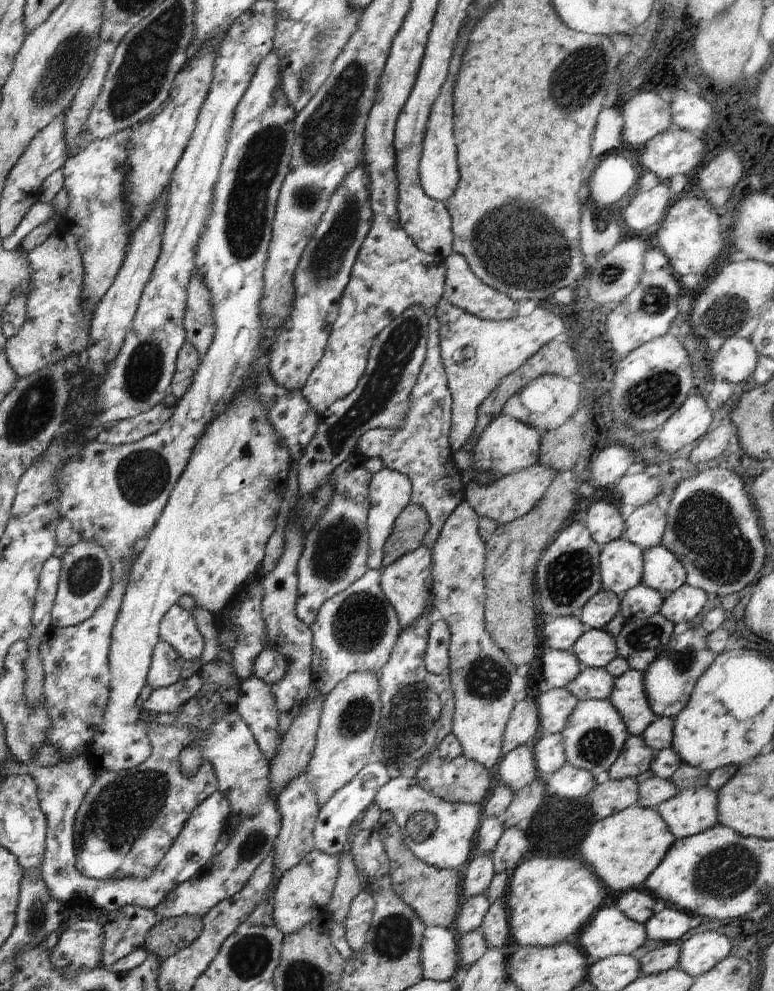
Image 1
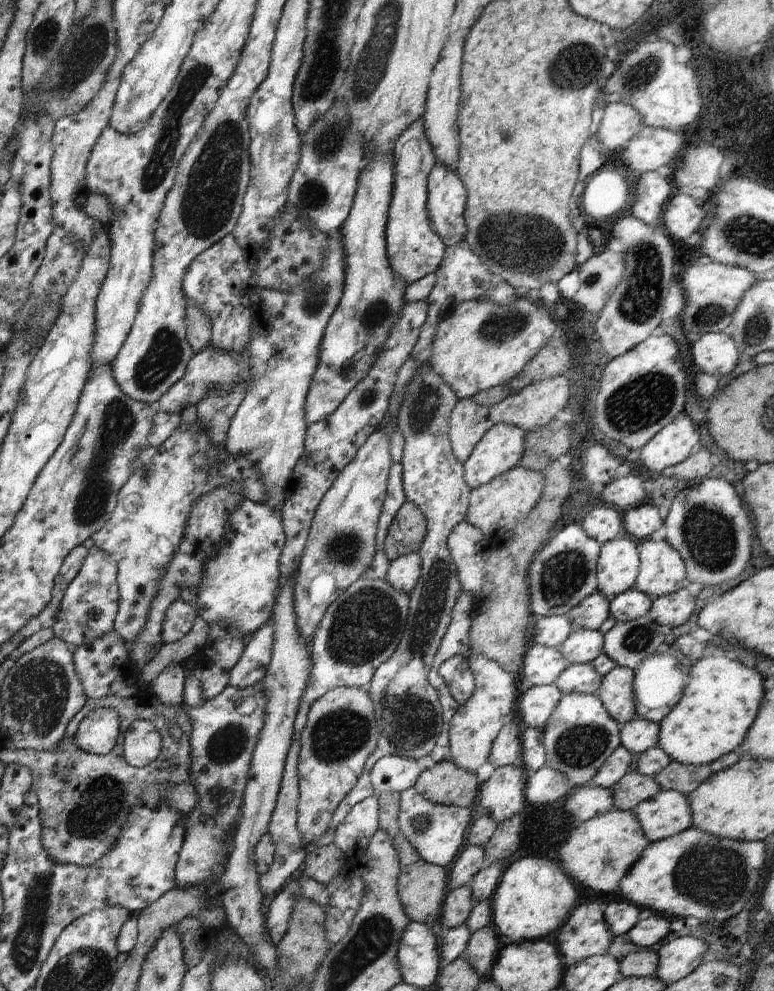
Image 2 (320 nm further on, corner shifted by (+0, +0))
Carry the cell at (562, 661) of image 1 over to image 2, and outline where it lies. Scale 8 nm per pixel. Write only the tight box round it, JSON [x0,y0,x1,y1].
[518,643,570,686]

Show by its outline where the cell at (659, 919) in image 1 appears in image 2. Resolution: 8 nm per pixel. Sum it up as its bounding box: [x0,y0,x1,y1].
[628,912,671,948]

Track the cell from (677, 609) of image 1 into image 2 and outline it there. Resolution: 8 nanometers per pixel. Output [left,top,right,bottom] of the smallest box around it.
[647,589,696,629]

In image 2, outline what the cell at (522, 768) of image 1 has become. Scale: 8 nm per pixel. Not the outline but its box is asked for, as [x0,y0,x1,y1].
[478,766,526,823]

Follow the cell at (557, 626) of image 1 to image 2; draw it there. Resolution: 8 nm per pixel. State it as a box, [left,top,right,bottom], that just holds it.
[534,615,574,648]

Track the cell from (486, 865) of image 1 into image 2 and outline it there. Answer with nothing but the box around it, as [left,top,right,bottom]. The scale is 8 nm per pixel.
[440,884,477,929]

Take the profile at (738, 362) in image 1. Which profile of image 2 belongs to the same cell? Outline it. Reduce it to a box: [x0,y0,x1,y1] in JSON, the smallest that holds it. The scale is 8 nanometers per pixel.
[690,333,743,378]

